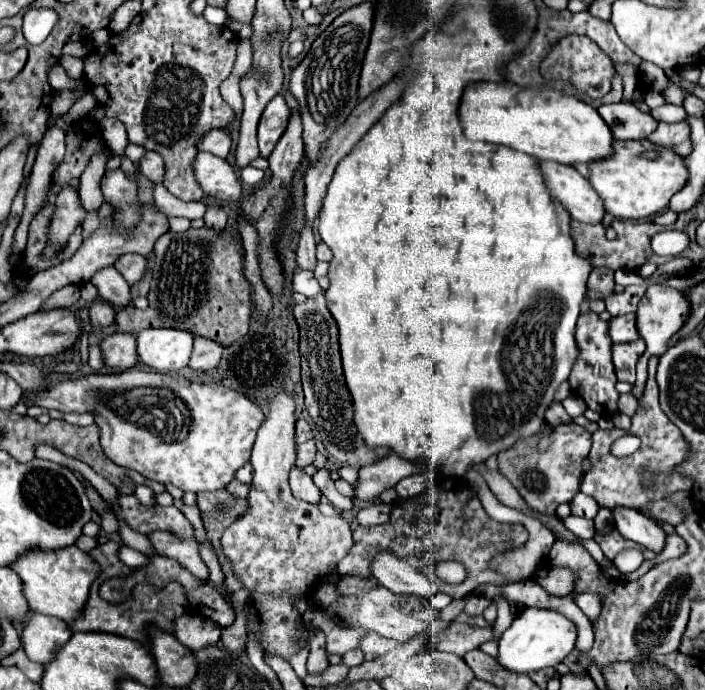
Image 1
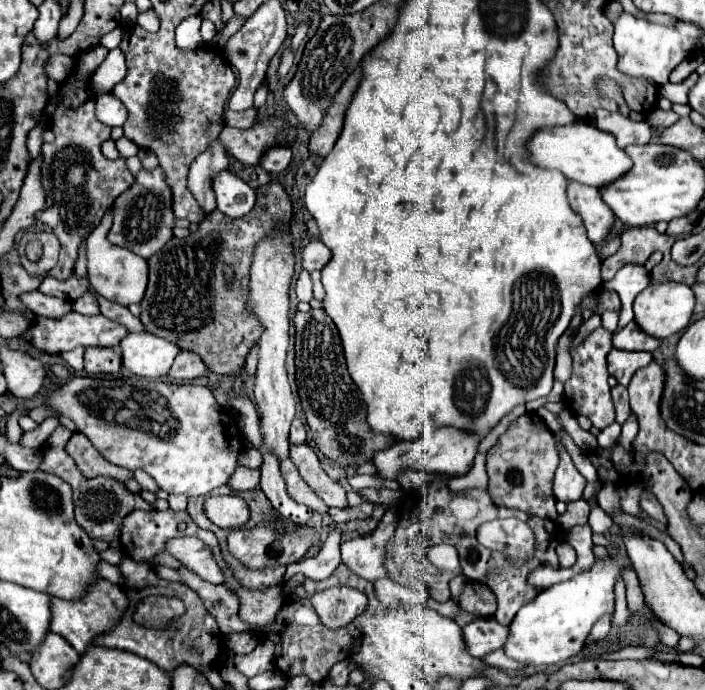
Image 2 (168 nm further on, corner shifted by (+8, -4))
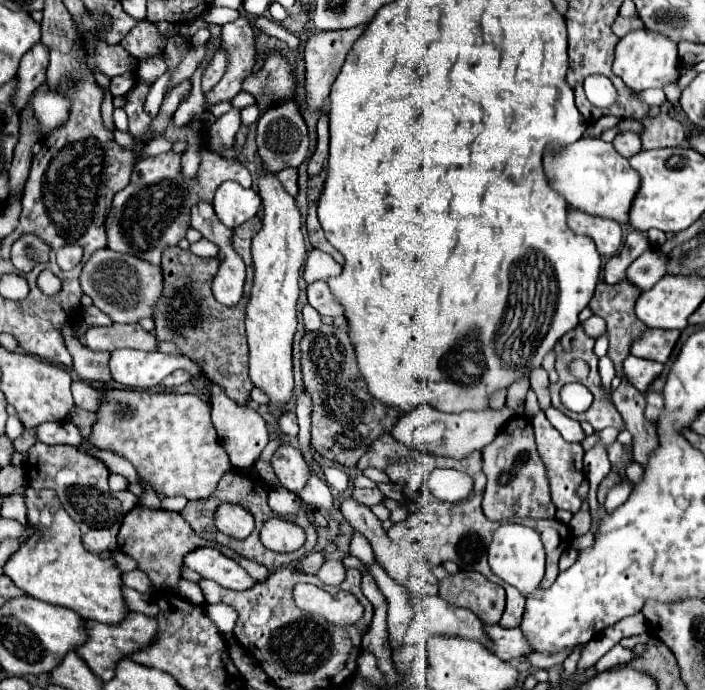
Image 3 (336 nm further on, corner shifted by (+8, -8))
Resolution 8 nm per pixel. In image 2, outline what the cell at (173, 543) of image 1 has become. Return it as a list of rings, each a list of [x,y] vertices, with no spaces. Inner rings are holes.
[[[188,536],[172,538],[166,542],[166,552],[170,552],[176,560],[180,560],[182,566],[196,572],[202,580],[206,580],[210,584],[224,582],[222,572],[212,558],[212,552],[208,550],[208,546],[202,540],[188,538]]]

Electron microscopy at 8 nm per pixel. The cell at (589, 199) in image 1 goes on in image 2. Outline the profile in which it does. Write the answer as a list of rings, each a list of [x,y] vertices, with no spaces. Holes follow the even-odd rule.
[[[568,180],[568,200],[572,210],[580,214],[592,244],[604,242],[614,226],[614,214],[600,198],[600,192],[592,186]]]

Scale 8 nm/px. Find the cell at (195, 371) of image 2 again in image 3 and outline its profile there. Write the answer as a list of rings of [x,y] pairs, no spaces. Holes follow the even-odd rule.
[[[176,370],[176,372],[172,372],[168,378],[164,378],[164,386],[166,386],[166,388],[176,388],[176,386],[180,386],[180,384],[186,384],[190,378],[192,378],[192,376],[190,376],[186,370]]]

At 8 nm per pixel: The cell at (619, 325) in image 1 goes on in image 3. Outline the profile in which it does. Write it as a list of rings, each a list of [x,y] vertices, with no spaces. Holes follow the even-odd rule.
[[[650,328],[632,344],[632,354],[644,360],[666,362],[680,338],[680,330],[656,330]]]

